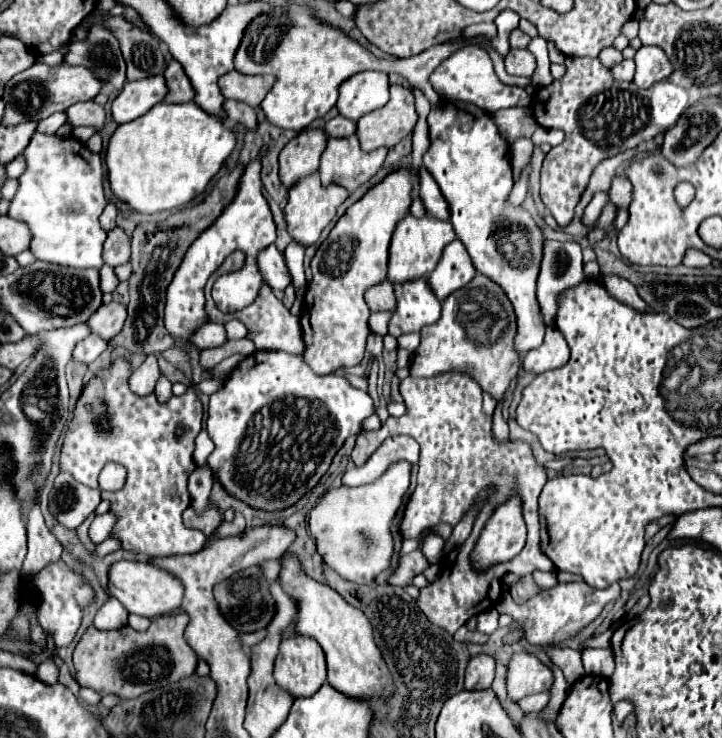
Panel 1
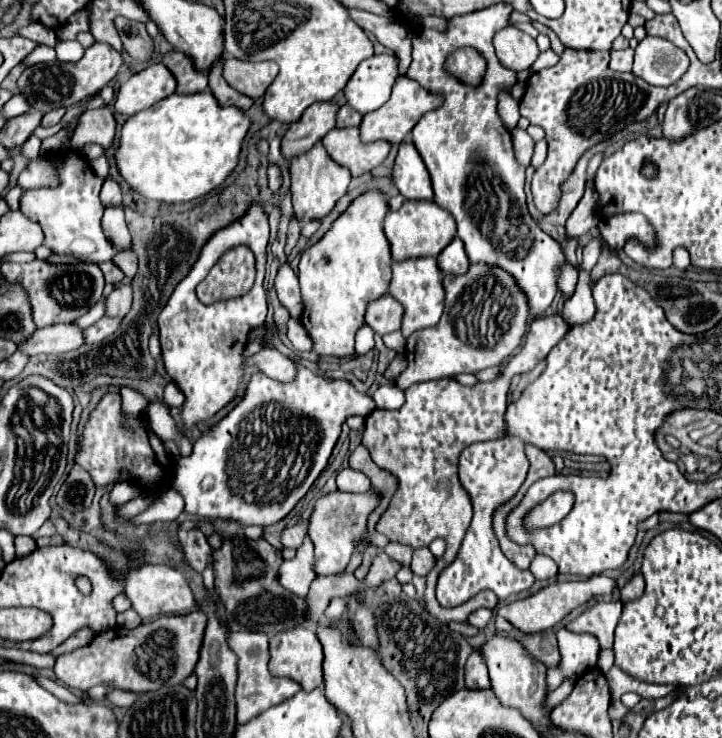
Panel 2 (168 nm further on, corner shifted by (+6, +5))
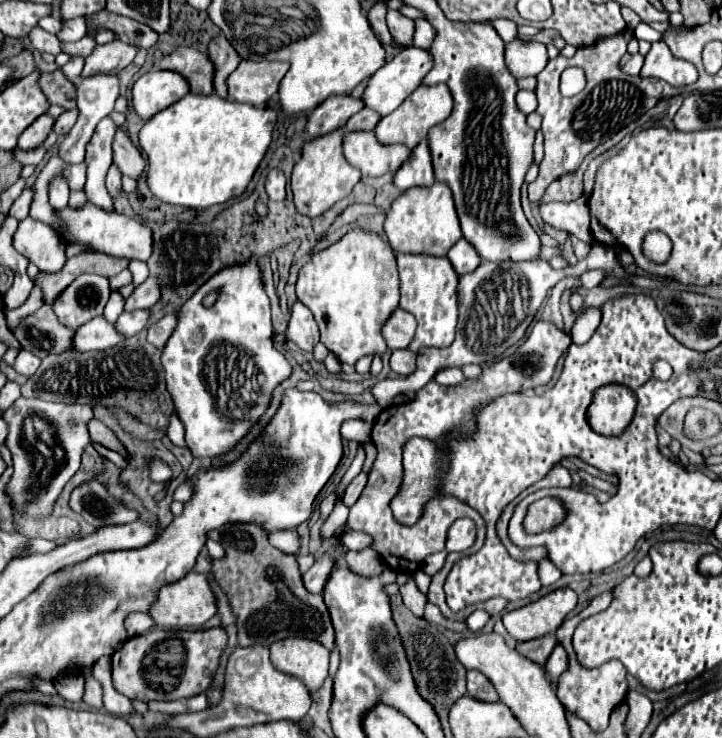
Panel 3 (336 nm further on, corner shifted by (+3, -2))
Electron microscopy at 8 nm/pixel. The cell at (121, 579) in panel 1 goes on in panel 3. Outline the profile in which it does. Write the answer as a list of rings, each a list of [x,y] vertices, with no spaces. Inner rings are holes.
[[[190,571],[184,579],[180,579],[180,583],[162,587],[150,615],[156,619],[160,629],[190,629],[190,627],[202,627],[208,619],[216,615],[216,611],[218,611],[216,597],[212,593],[208,577],[204,573]]]

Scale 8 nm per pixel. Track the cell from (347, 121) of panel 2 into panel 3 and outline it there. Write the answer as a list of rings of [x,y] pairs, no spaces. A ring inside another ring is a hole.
[[[364,107],[362,111],[358,111],[356,115],[352,115],[352,117],[348,119],[346,129],[348,129],[348,131],[372,131],[372,129],[378,125],[380,119],[382,119],[380,113]]]

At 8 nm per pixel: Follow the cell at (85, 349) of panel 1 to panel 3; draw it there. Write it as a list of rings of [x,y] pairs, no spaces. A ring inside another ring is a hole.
[[[136,309],[136,311],[124,311],[120,319],[116,321],[118,331],[124,331],[126,337],[138,335],[150,321],[150,309]]]

